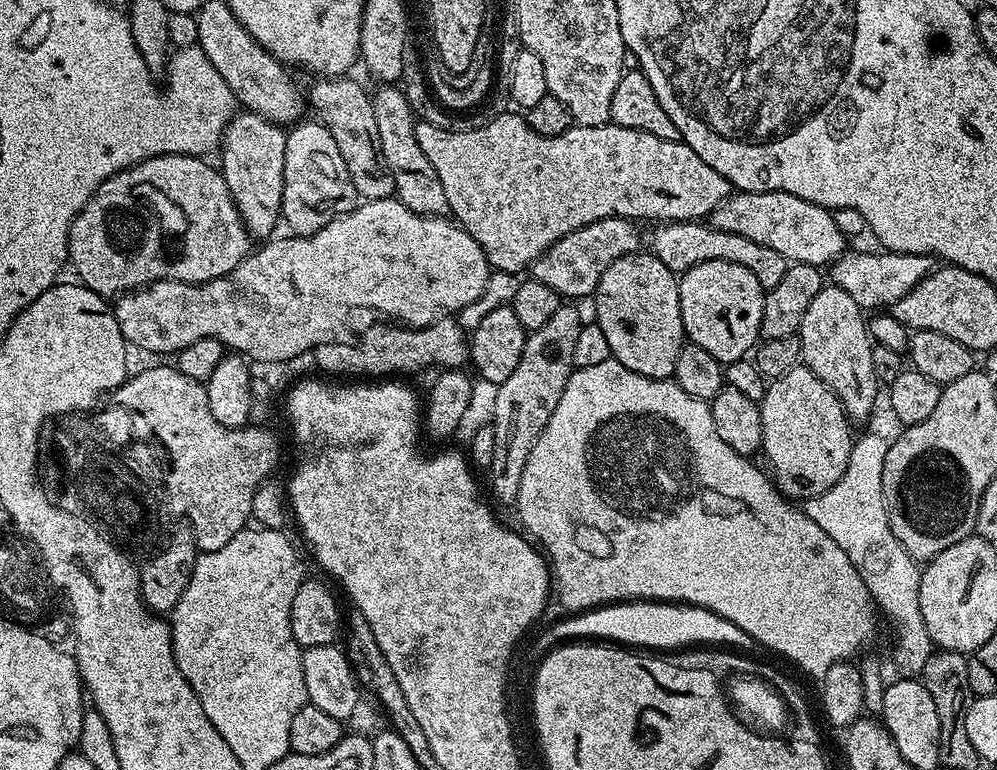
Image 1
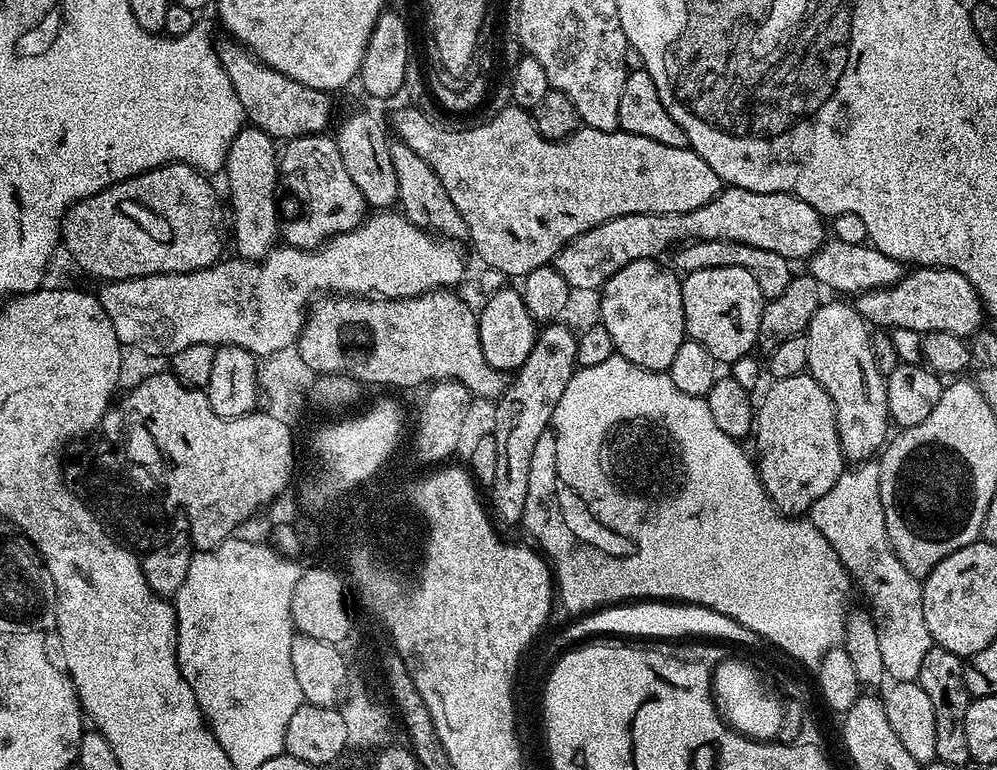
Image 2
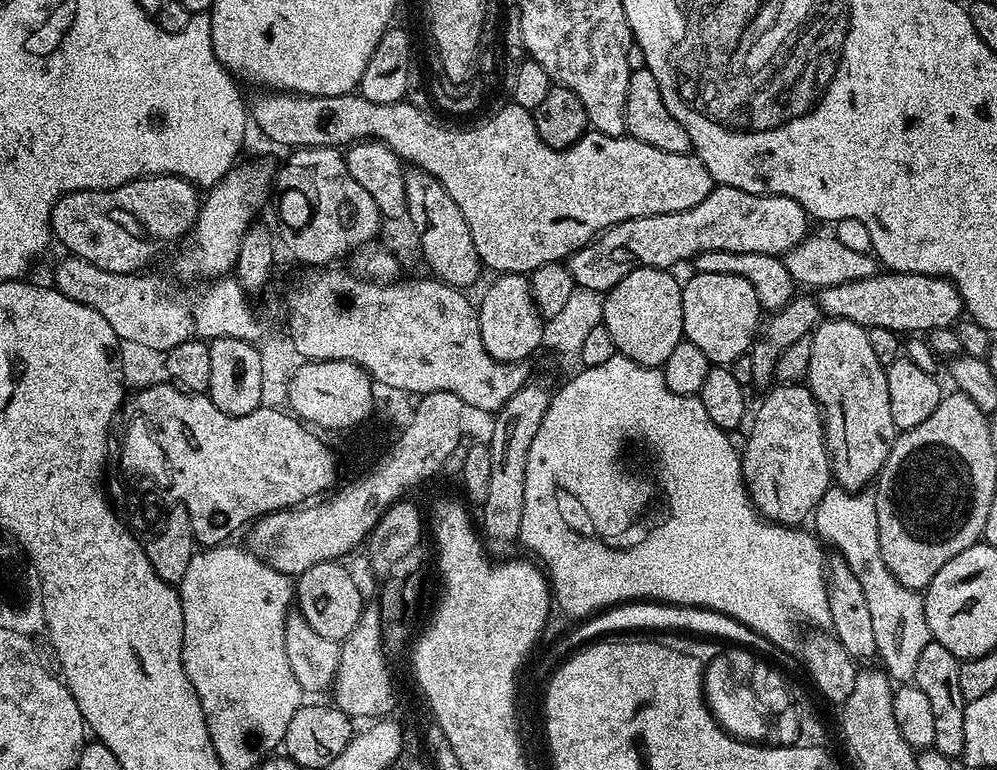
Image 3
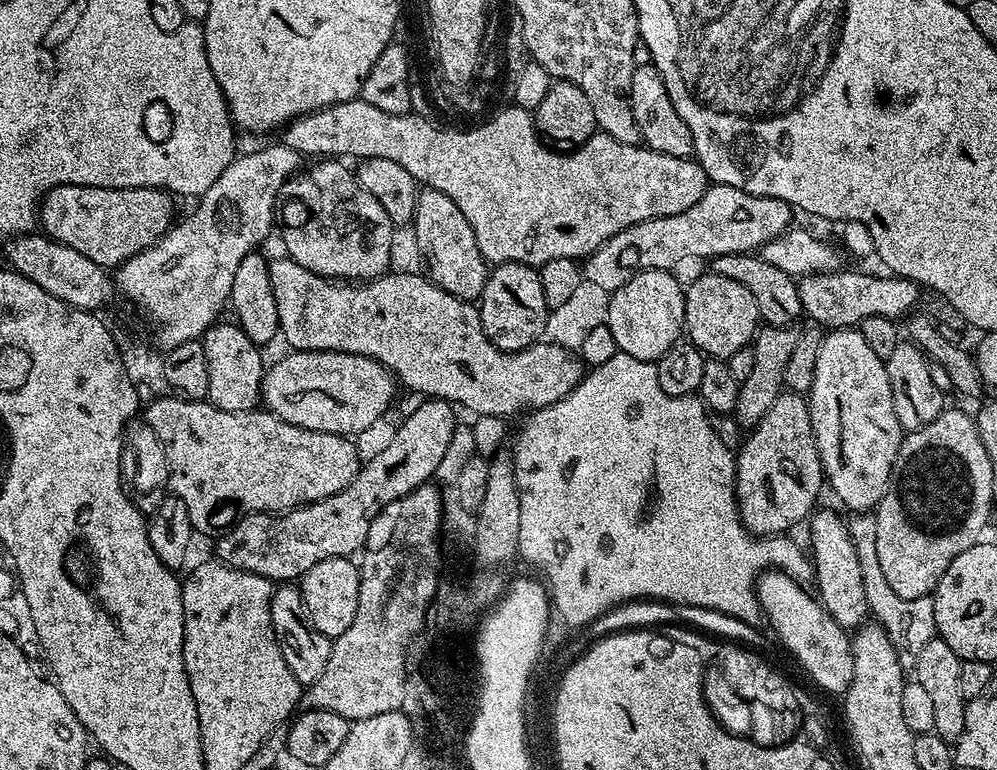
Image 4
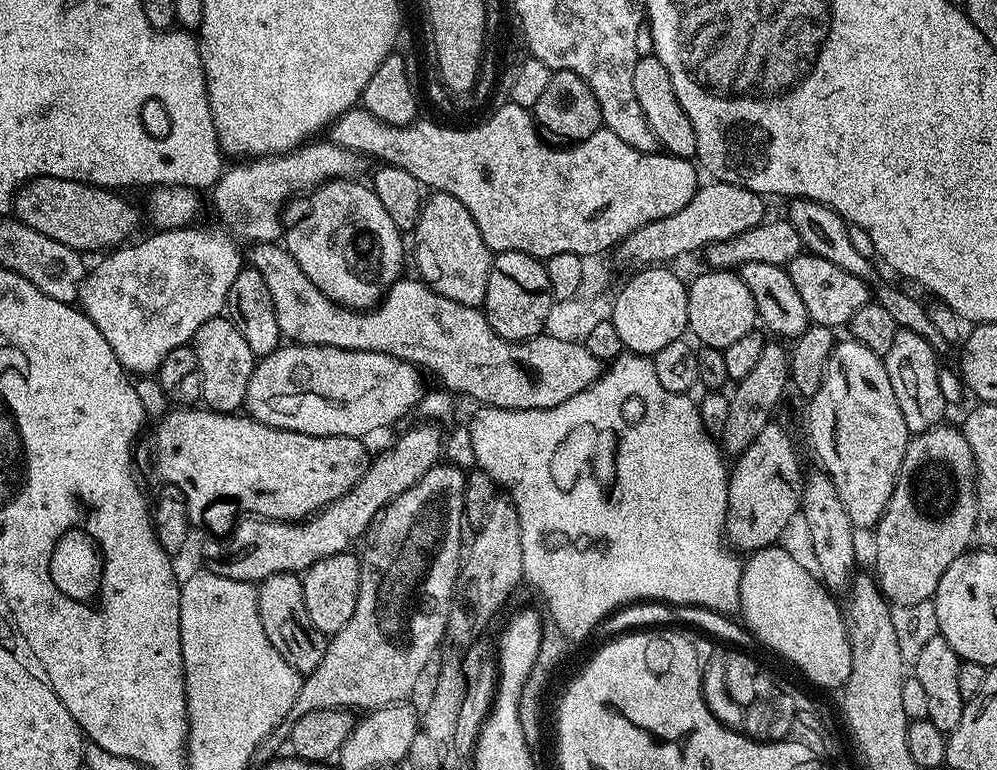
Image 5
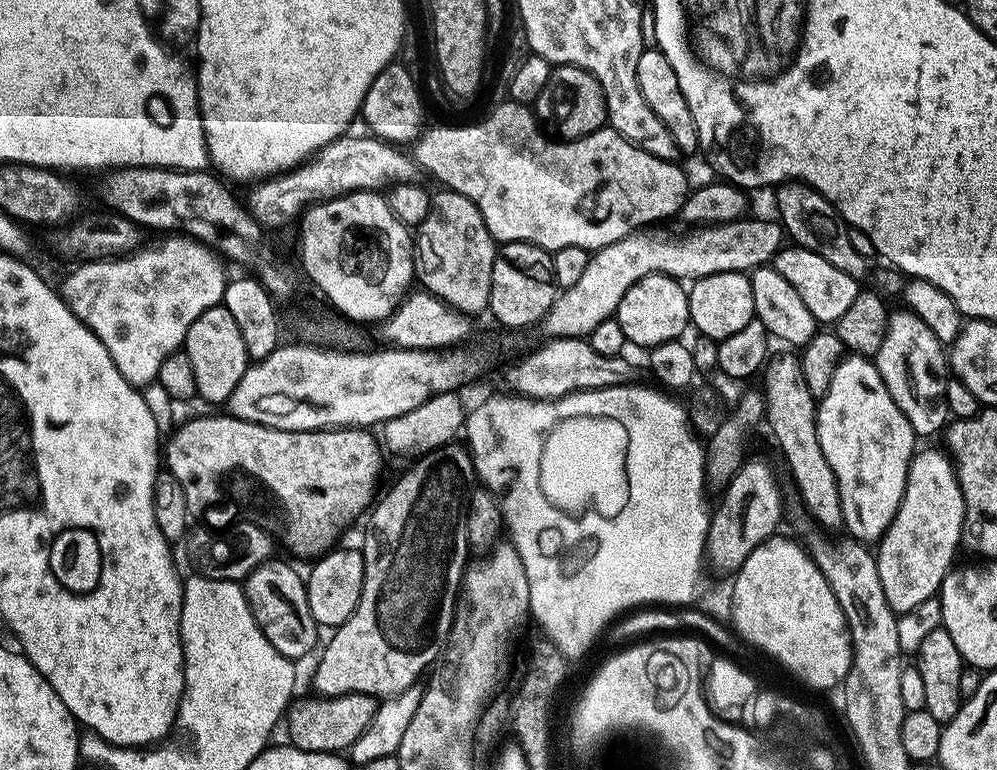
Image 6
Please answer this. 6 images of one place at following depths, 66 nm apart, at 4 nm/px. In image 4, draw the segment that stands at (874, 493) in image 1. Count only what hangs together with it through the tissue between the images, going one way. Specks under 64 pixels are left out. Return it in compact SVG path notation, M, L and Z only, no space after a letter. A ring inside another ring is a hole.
M856 514L851 519L847 521L848 533L854 542L854 550L858 552L858 563L862 566L862 587L866 589L866 602L871 619L884 627L900 665L906 670L915 669L916 659L922 646L926 646L926 642L930 642L937 635L934 622L934 602L931 596L898 598L898 594L890 590L882 574L882 565L878 563L875 515Z

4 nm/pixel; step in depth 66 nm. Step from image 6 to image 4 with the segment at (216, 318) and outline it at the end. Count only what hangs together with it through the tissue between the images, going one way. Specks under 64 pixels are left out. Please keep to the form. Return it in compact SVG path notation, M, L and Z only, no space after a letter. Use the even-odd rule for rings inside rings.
M217 322L204 331L206 370L210 370L207 403L227 412L251 412L261 403L261 388L266 371L260 349L235 322Z

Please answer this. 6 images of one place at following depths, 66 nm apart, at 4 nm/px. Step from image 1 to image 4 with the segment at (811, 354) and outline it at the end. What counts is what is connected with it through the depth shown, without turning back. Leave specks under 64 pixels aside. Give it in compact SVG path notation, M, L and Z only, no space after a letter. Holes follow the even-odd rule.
M856 328L829 331L820 341L818 362L814 366L812 389L806 393L812 433L820 464L824 467L827 487L849 508L852 514L868 514L880 503L888 485L894 462L898 458L902 429L894 410L888 365L870 350L866 338Z

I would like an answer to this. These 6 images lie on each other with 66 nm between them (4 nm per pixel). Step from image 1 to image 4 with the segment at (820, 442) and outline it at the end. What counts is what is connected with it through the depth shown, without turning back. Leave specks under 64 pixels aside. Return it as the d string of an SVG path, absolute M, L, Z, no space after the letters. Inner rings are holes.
M787 390L766 410L766 414L751 429L748 441L741 446L736 457L736 507L740 509L740 518L756 534L784 534L800 520L804 507L815 509L816 495L826 484L824 467L820 464L820 455L816 449L816 439L812 433L810 410L807 399L799 392Z

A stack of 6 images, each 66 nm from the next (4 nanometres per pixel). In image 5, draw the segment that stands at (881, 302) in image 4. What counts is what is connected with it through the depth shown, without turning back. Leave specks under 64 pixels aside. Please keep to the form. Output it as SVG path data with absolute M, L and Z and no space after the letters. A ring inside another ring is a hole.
M801 254L786 266L786 271L790 282L794 282L794 290L798 290L802 297L812 324L839 329L839 324L840 327L847 325L854 314L858 314L858 310L862 310L870 302L870 288L864 285L863 275L848 273L824 257Z

